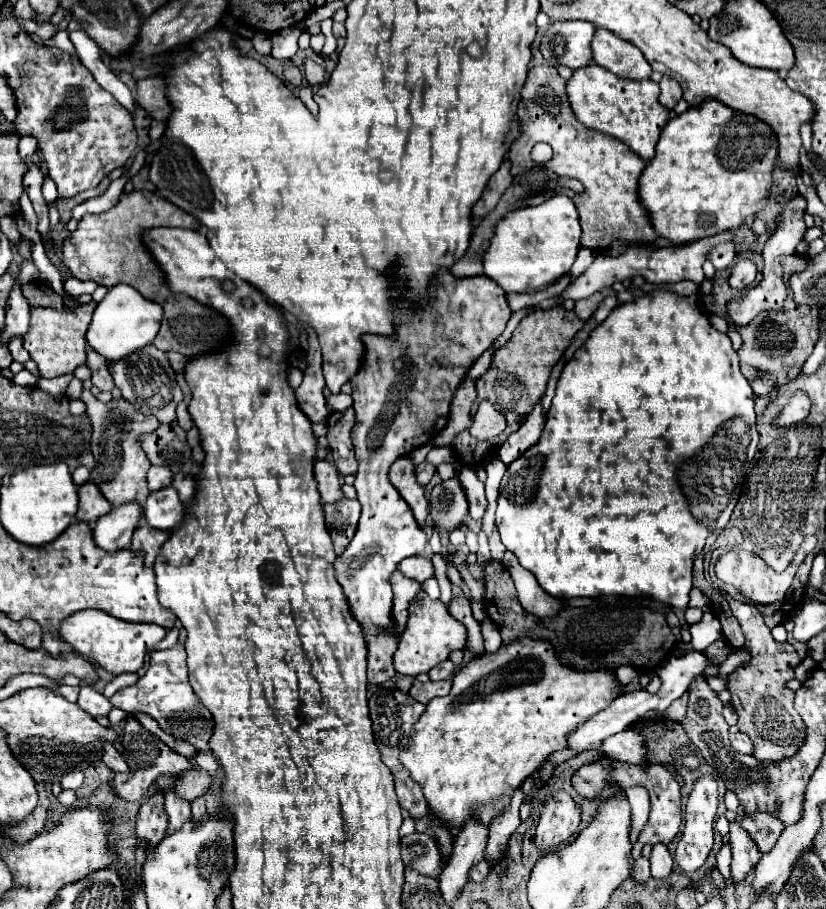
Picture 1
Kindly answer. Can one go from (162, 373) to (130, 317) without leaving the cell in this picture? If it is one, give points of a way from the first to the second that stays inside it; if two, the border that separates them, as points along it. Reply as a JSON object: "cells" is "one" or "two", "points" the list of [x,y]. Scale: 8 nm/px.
{"cells":"two","points":[[108,363],[122,360],[122,358],[129,356],[132,352],[137,352],[144,348],[144,346],[153,344]]}

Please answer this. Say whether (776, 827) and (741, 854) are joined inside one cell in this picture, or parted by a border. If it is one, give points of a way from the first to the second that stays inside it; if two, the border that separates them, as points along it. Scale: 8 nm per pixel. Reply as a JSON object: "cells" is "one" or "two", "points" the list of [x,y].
{"cells":"two","points":[[739,821],[740,826],[743,826],[744,830],[750,834],[761,853]]}

